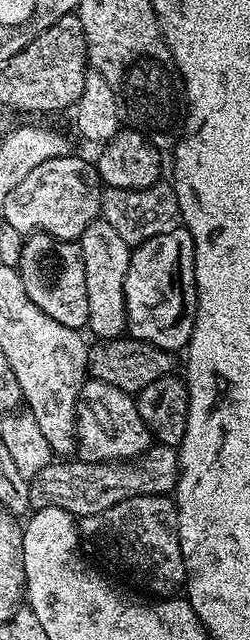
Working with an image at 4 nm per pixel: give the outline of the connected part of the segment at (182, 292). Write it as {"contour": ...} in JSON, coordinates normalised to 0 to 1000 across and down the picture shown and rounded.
{"contour":[[[744,356],[676,358],[576,380],[532,384],[512,411],[512,430],[496,430],[496,473],[504,520],[516,525],[684,548],[728,548],[756,541],[776,494],[792,484],[792,450],[776,422],[776,375]]]}

